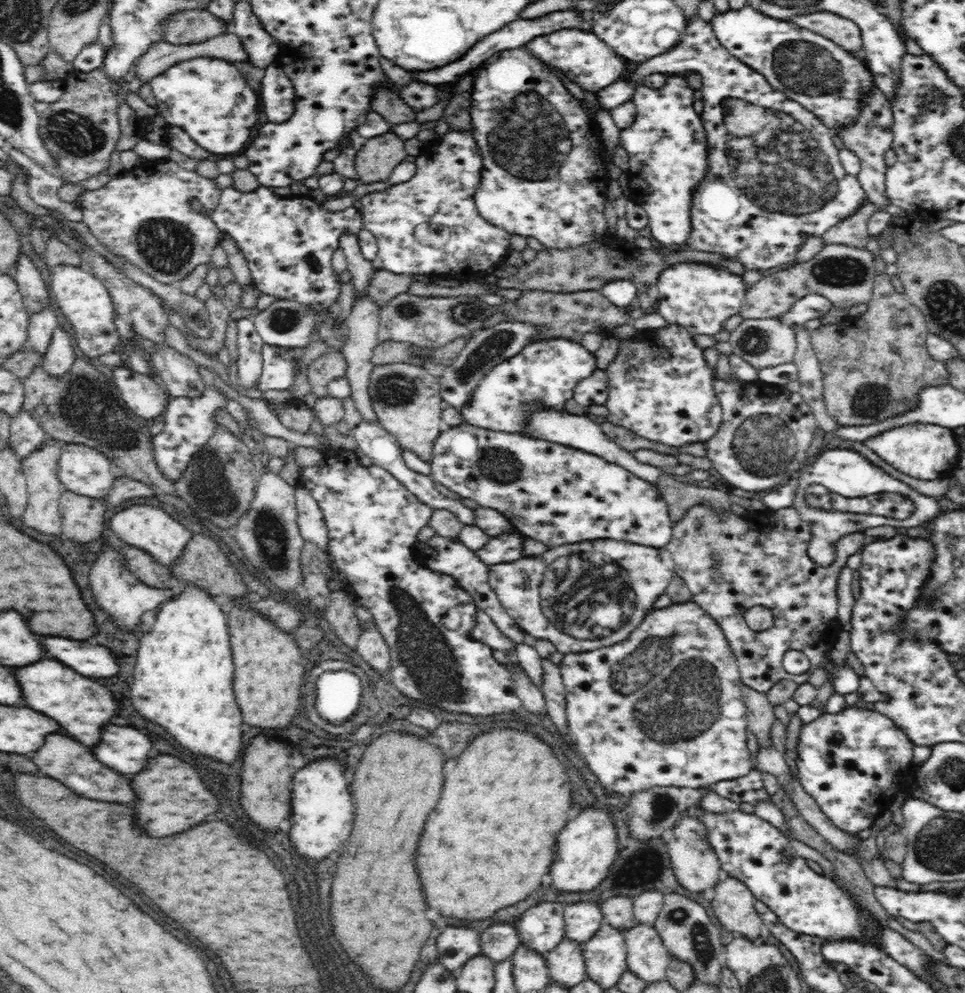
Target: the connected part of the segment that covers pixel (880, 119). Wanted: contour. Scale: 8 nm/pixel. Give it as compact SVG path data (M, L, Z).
M872 84L868 88L868 92L864 92L864 96L860 96L860 102L860 112L857 114L856 120L846 127L837 128L834 134L842 139L844 147L848 151L852 151L857 159L860 159L861 172L857 175L857 180L866 193L866 200L878 207L884 207L889 205L887 196L885 196L885 175L888 167L884 163L884 154L891 149L893 144L892 104L876 84Z

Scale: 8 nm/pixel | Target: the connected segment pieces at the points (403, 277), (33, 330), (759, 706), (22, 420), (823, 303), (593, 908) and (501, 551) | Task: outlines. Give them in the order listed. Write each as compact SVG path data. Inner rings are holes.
M375 270L369 280L366 293L374 303L384 305L395 296L408 292L414 280L414 275Z
M49 307L34 311L29 315L27 343L34 351L38 351L43 358L43 354L50 344L52 333L58 326L58 316L56 316L56 312Z
M742 684L742 698L746 703L747 729L752 731L760 747L771 744L770 730L775 722L774 708L767 693L756 691Z
M20 409L20 412L11 418L9 444L16 452L18 459L23 460L45 439L47 439L46 432L30 416L30 413L26 412L26 409Z
M807 294L797 300L793 307L785 314L780 314L778 320L786 325L793 327L794 325L803 325L812 318L820 318L832 308L833 302L820 294Z
M576 902L564 908L565 937L584 944L603 925L601 908L594 902Z
M510 531L492 537L484 548L474 551L488 566L520 560L522 556L522 533Z

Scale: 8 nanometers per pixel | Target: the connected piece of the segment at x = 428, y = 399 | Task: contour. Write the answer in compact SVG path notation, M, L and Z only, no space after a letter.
M396 363L374 365L369 382L369 394L378 422L398 439L404 450L415 452L426 462L432 460L433 442L444 429L444 423L441 420L443 398L441 397L440 384L436 380L438 377L430 375L423 366Z

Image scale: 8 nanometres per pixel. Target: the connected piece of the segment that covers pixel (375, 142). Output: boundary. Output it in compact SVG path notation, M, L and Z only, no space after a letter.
M392 131L370 138L356 154L358 180L364 184L387 182L397 164L408 156L404 143Z

